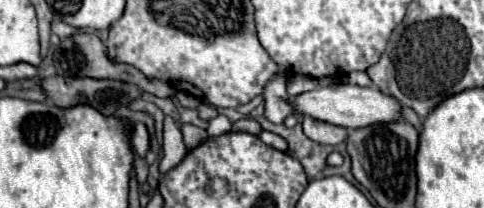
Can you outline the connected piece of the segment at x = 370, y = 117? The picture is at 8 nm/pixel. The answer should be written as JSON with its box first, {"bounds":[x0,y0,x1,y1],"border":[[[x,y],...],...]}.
{"bounds":[291,83,403,129],"border":[[[331,83],[327,87],[313,89],[309,93],[301,93],[299,97],[291,99],[295,109],[303,115],[311,115],[319,121],[327,121],[339,127],[347,129],[359,129],[359,127],[369,127],[375,123],[393,123],[403,119],[403,105],[391,97],[381,93],[375,87],[359,87],[359,85],[349,85],[349,83]]]}

